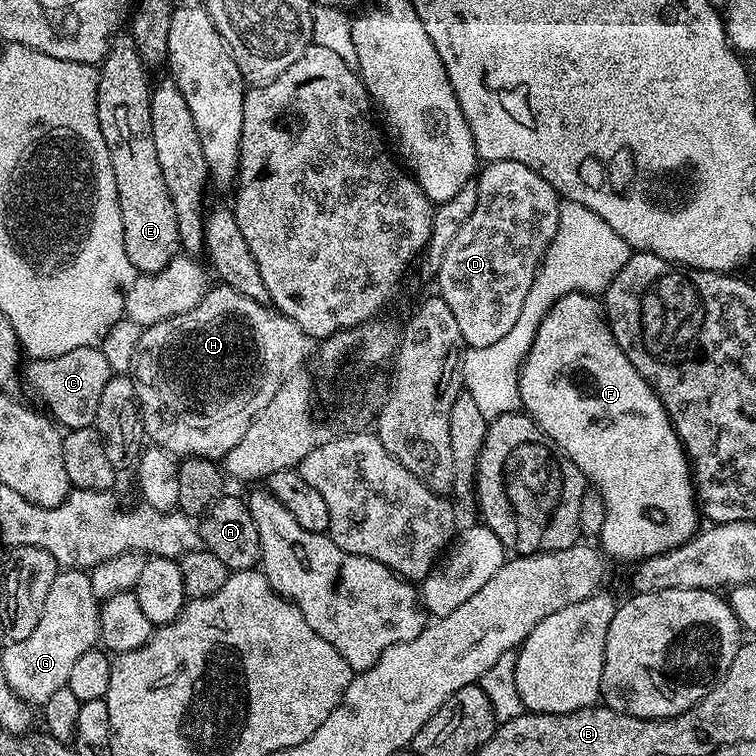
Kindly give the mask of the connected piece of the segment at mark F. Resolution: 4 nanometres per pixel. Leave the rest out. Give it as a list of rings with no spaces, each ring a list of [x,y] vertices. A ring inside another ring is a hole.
[[[571,292],[562,298],[558,298],[558,302],[554,302],[552,309],[544,315],[538,330],[534,334],[534,342],[530,346],[528,356],[524,359],[524,365],[520,367],[520,402],[523,411],[529,418],[567,454],[570,462],[574,462],[574,466],[578,466],[578,470],[583,474],[585,481],[591,487],[597,488],[602,494],[602,502],[606,502],[606,522],[600,531],[598,544],[605,557],[611,558],[613,556],[616,560],[639,562],[651,556],[668,552],[671,548],[677,548],[679,544],[685,544],[696,535],[698,531],[698,525],[696,525],[698,501],[688,456],[685,454],[682,442],[670,422],[668,412],[656,396],[656,391],[641,378],[638,370],[634,370],[630,358],[626,358],[626,354],[618,346],[612,329],[608,327],[603,303],[595,295],[587,292]],[[647,512],[657,512],[664,519],[664,524],[652,524],[651,518],[644,516]]]

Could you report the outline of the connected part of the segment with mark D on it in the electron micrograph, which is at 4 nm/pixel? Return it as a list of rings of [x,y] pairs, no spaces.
[[[494,160],[485,163],[475,181],[478,186],[478,206],[474,206],[474,214],[466,218],[462,230],[458,230],[454,242],[450,242],[446,258],[442,258],[442,266],[434,281],[435,287],[440,287],[437,288],[438,295],[446,302],[446,306],[450,306],[454,319],[458,321],[458,330],[462,330],[462,338],[469,348],[491,346],[513,328],[522,310],[522,302],[526,302],[526,294],[530,294],[536,271],[558,230],[558,214],[562,203],[556,188],[550,186],[546,178],[530,170],[530,166],[522,166],[522,162]]]

